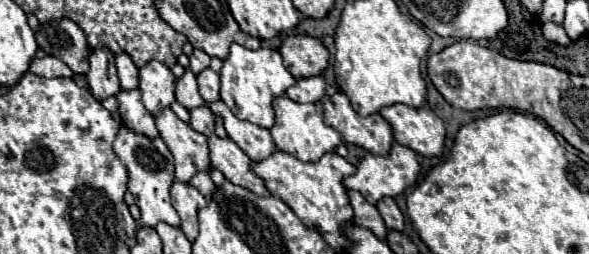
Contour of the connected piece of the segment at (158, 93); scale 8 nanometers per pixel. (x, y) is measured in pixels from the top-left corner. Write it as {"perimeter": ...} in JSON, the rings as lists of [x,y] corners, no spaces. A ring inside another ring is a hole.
{"perimeter":[[[150,60],[140,68],[140,92],[146,110],[156,116],[164,108],[168,108],[174,100],[174,82],[176,76],[166,64],[158,60]]]}

